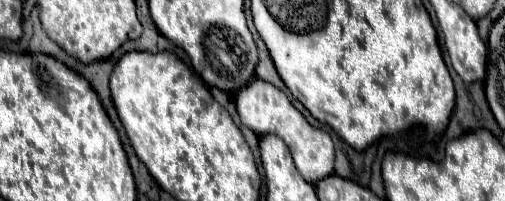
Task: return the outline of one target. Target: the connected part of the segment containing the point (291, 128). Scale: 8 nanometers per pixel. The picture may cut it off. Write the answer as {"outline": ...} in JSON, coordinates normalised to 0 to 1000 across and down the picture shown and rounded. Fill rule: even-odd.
{"outline":[[[503,393],[499,413],[491,413],[491,433],[483,433],[483,453],[471,463],[467,522],[471,522],[471,572],[475,572],[479,622],[495,632],[507,672],[539,662],[539,672],[550,672],[554,692],[562,692],[562,711],[570,721],[594,871],[610,910],[622,920],[634,891],[642,891],[646,871],[657,871],[657,841],[661,841],[661,711],[657,711],[653,672],[638,642],[626,652],[550,433],[543,433],[539,413],[519,403],[519,393]]]}

